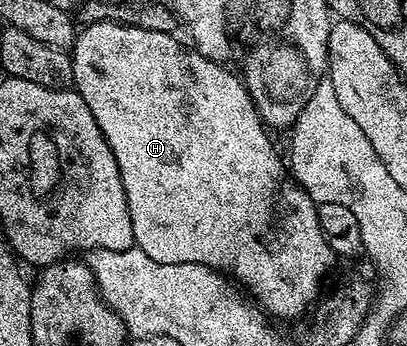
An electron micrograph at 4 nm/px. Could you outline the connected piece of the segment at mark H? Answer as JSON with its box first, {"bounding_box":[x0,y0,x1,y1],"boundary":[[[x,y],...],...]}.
{"bounding_box":[71,21,335,318],"boundary":[[[104,21],[84,26],[76,34],[71,50],[72,88],[77,90],[83,103],[91,107],[91,115],[95,115],[95,123],[99,123],[99,131],[103,131],[111,147],[111,155],[115,157],[115,163],[119,167],[119,179],[123,179],[123,191],[127,195],[127,211],[131,215],[134,246],[141,249],[143,255],[151,255],[155,263],[199,263],[211,269],[224,271],[238,286],[245,285],[244,292],[270,318],[301,317],[305,313],[305,308],[307,313],[310,306],[318,300],[317,292],[321,289],[321,280],[332,271],[333,261],[335,262],[335,255],[319,227],[318,204],[311,199],[311,195],[307,195],[305,189],[287,176],[286,162],[282,154],[281,157],[277,154],[277,149],[269,138],[270,130],[257,114],[257,108],[244,80],[238,74],[236,77],[231,70],[225,69],[229,67],[224,64],[213,61],[210,57],[204,57],[196,48],[184,49],[176,41],[177,39],[172,33],[151,31],[134,25],[120,25],[117,21]]]}

